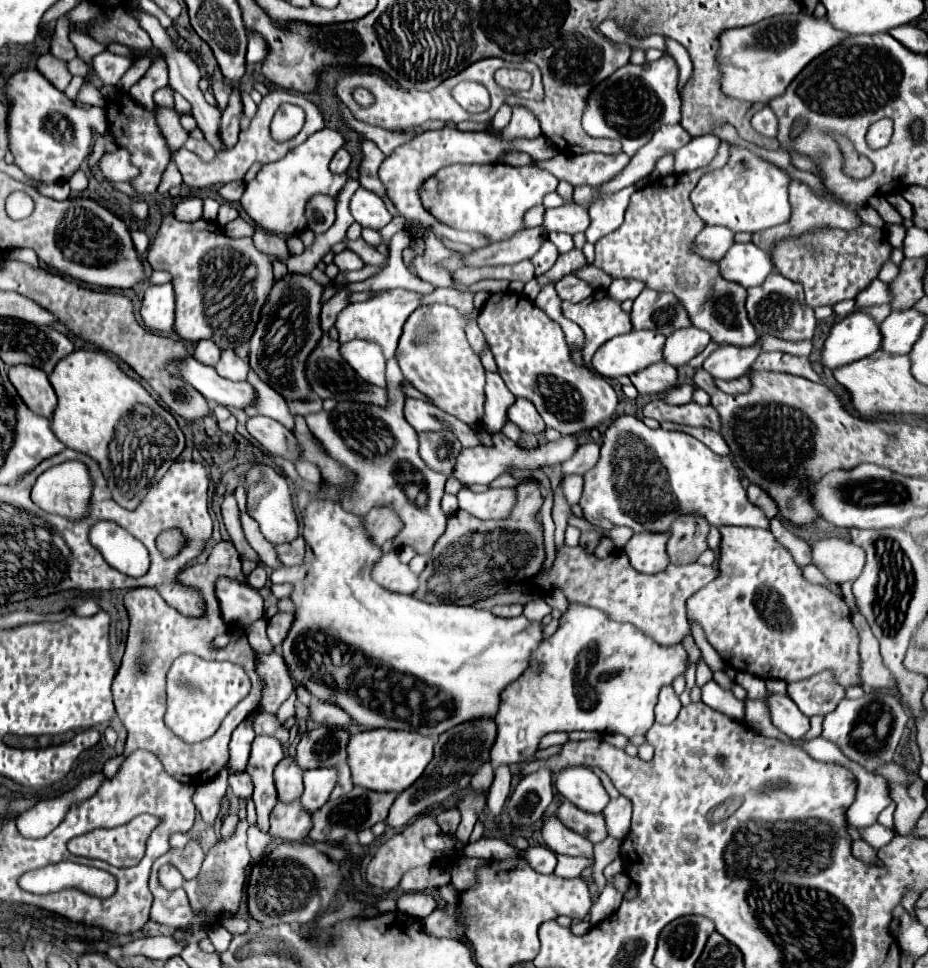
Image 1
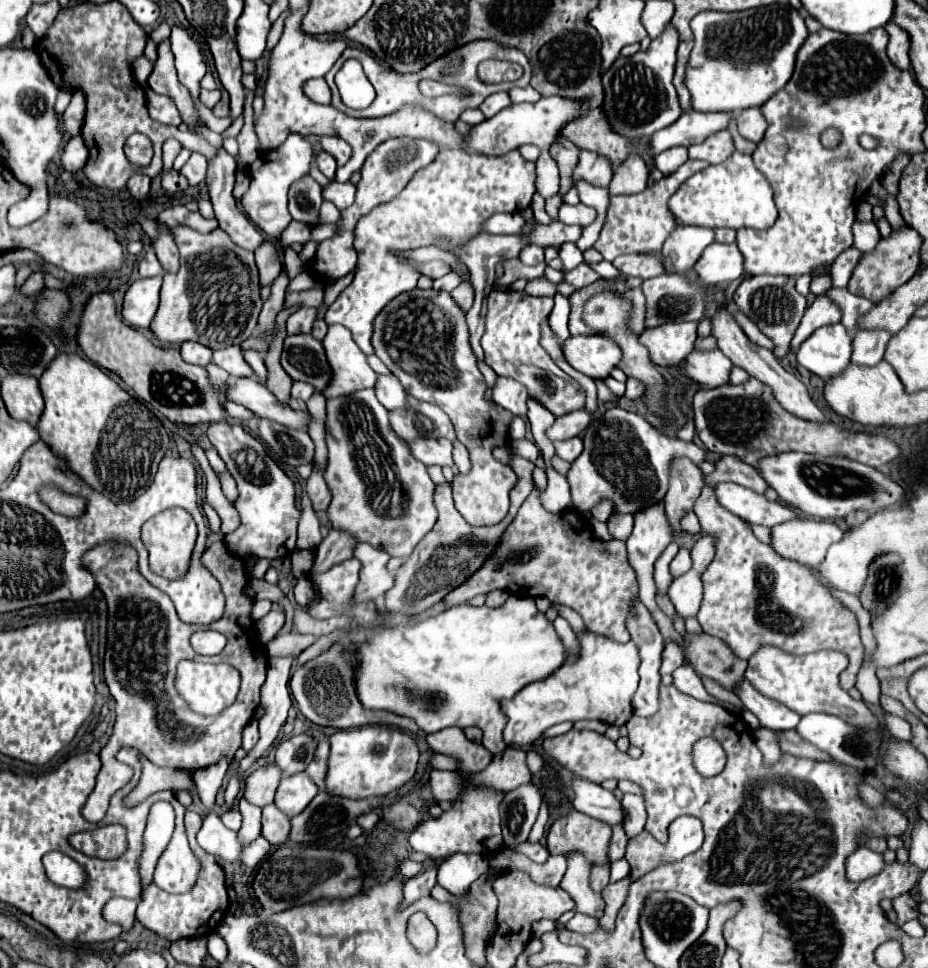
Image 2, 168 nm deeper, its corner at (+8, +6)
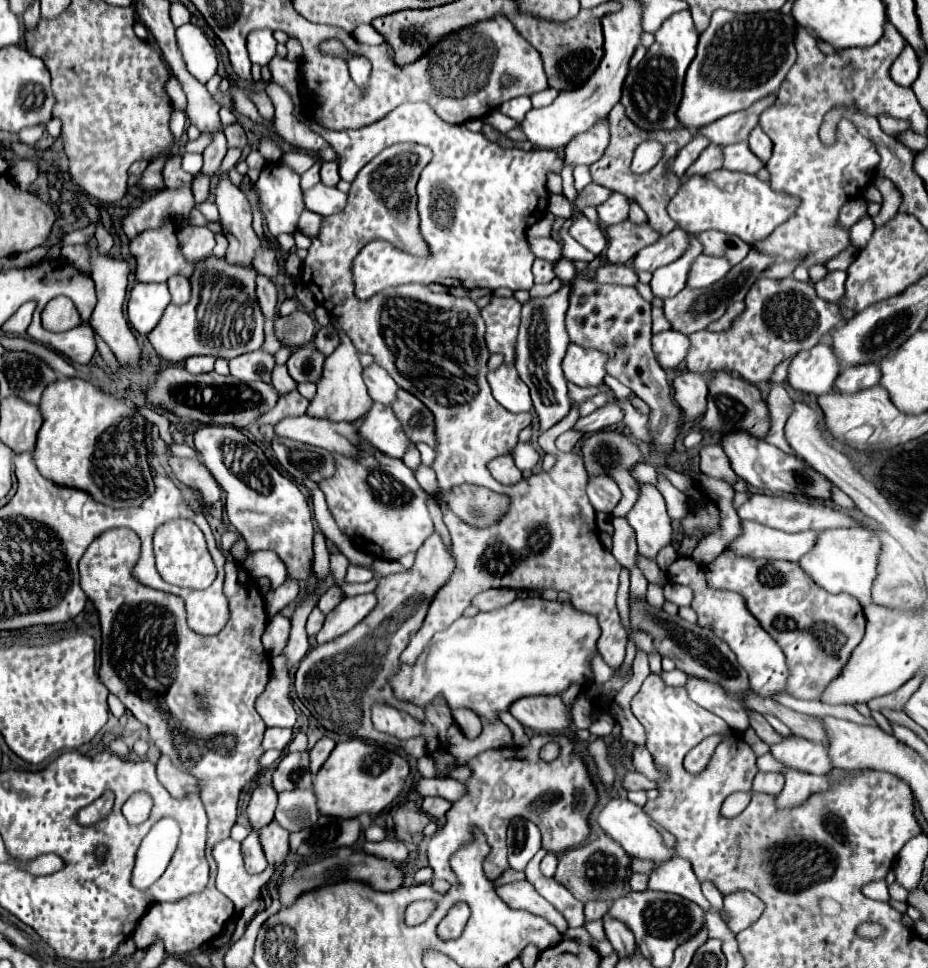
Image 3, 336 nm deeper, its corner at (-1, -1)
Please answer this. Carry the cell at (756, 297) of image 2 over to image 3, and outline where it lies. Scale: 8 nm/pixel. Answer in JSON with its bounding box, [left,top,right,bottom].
[687,279,841,383]

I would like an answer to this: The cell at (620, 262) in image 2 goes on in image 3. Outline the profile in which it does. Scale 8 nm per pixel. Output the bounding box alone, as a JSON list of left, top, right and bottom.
[633,229,687,273]

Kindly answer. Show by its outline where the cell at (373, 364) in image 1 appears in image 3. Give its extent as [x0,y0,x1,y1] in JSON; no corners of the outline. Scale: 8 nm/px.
[307,325,371,421]

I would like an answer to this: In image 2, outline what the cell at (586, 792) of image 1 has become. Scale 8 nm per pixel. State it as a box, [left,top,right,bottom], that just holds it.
[574,780,626,826]

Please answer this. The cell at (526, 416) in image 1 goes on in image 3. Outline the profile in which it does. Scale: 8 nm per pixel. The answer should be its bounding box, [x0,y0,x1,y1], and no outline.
[487,365,533,413]

